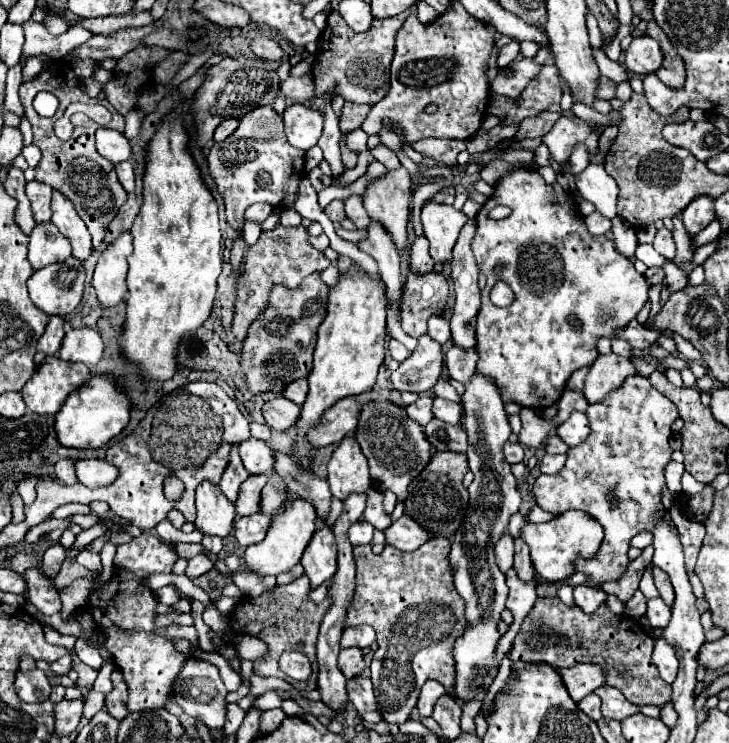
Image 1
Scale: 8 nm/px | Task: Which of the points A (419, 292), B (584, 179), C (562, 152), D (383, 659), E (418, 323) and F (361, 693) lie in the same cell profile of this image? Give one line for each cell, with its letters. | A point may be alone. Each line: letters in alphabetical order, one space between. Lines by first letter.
A E
B
C
D
F

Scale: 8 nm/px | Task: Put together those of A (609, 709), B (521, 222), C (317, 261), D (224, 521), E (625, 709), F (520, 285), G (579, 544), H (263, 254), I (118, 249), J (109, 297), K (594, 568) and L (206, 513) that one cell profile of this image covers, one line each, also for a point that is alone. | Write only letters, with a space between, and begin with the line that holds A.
A E
B F
C H
D L
G
I J
K

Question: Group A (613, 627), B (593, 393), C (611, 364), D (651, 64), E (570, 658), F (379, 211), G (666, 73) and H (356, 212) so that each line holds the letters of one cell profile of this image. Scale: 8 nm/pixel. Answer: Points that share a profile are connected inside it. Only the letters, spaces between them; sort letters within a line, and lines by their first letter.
A E
B C
D
F
G
H

